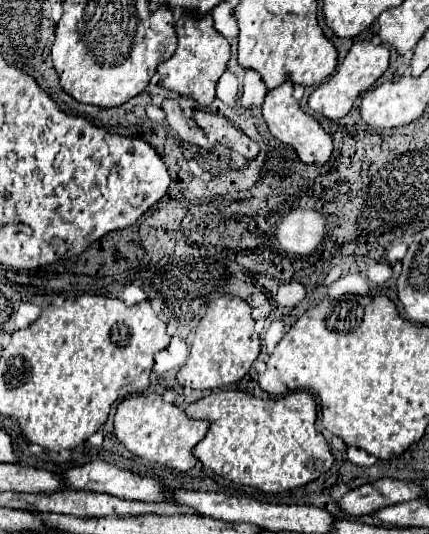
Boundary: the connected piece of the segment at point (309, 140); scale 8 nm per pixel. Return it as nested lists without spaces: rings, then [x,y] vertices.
[[[286,81],[284,85],[268,91],[268,95],[264,99],[264,105],[262,105],[264,121],[266,121],[272,137],[276,137],[284,145],[290,145],[298,153],[302,163],[306,163],[306,165],[322,165],[332,155],[332,137],[320,127],[320,123],[314,117],[308,117],[300,109],[300,105],[294,99],[292,91],[294,91],[294,85],[290,81]]]

